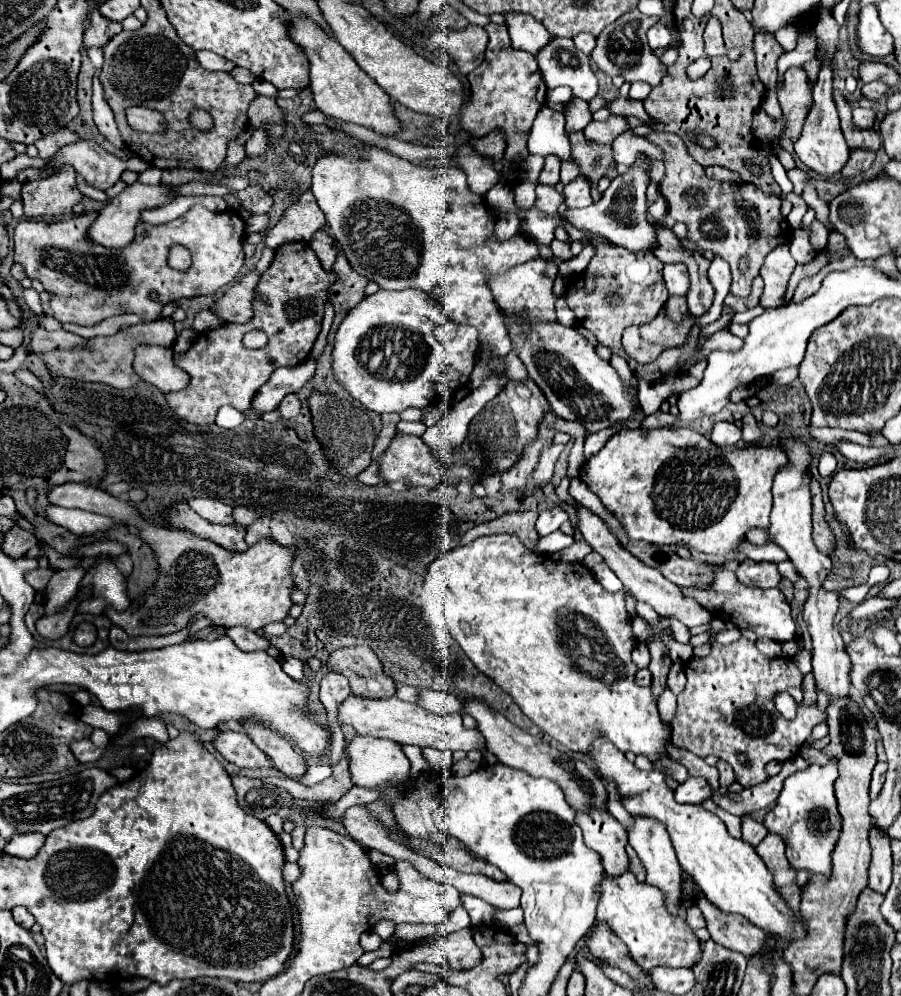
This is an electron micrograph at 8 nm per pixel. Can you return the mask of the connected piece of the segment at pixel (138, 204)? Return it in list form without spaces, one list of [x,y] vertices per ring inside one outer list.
[[[136,180],[134,184],[126,186],[106,208],[100,210],[100,216],[96,218],[96,222],[92,224],[92,228],[88,230],[88,236],[92,242],[98,242],[102,246],[108,248],[124,248],[126,244],[132,242],[134,234],[134,226],[140,220],[140,212],[142,210],[154,210],[154,208],[162,208],[166,204],[170,204],[174,200],[172,194],[172,186],[170,184],[144,184],[140,180]]]

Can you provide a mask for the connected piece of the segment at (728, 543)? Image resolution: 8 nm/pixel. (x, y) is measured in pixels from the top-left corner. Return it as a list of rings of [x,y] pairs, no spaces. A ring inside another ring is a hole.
[[[670,426],[670,428],[656,428],[656,430],[620,430],[616,432],[606,446],[594,454],[592,458],[588,458],[582,468],[580,468],[580,480],[602,500],[602,504],[614,512],[620,522],[624,524],[628,538],[630,540],[646,540],[650,544],[668,544],[668,546],[676,546],[676,544],[686,544],[692,550],[704,552],[708,556],[716,556],[716,558],[732,558],[736,554],[736,546],[746,538],[746,532],[750,528],[768,528],[768,516],[772,510],[772,480],[774,474],[778,472],[780,466],[784,466],[788,460],[784,456],[784,452],[776,446],[742,446],[742,448],[720,448],[716,444],[712,444],[706,436],[694,432],[692,428],[686,426]]]

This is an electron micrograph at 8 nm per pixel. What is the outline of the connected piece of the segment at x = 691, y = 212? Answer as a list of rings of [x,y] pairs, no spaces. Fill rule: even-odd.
[[[650,132],[646,134],[654,146],[664,152],[666,174],[660,182],[660,192],[668,202],[666,216],[658,222],[664,228],[672,228],[674,222],[684,222],[688,226],[688,240],[698,248],[710,250],[716,256],[722,256],[732,268],[732,288],[734,296],[748,296],[750,284],[758,276],[764,256],[780,244],[788,244],[792,238],[792,228],[780,214],[780,198],[764,194],[752,182],[728,184],[728,180],[708,180],[704,168],[692,160],[684,140],[668,132]],[[740,258],[750,258],[750,264],[744,272],[738,270]]]

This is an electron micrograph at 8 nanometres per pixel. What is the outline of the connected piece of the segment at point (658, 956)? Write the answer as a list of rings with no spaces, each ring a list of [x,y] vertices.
[[[626,872],[620,878],[604,878],[598,902],[598,920],[612,926],[614,934],[628,946],[628,956],[632,956],[646,974],[656,966],[692,968],[692,964],[700,960],[702,940],[692,928],[688,928],[686,918],[680,914],[672,916],[664,910],[664,894],[660,888],[638,882],[632,872]]]

